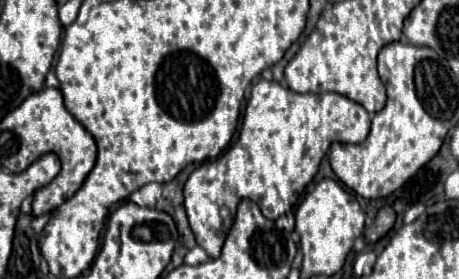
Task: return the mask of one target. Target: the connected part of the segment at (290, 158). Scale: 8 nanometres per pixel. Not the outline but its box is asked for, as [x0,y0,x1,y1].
[183,78,371,258]

